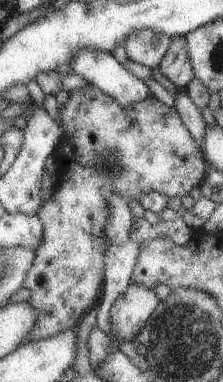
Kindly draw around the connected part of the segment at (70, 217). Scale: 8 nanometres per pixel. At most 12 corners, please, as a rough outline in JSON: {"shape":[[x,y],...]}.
{"shape":[[91,84],[59,107],[24,344],[103,290],[108,197],[184,199],[207,159],[174,106]]}

